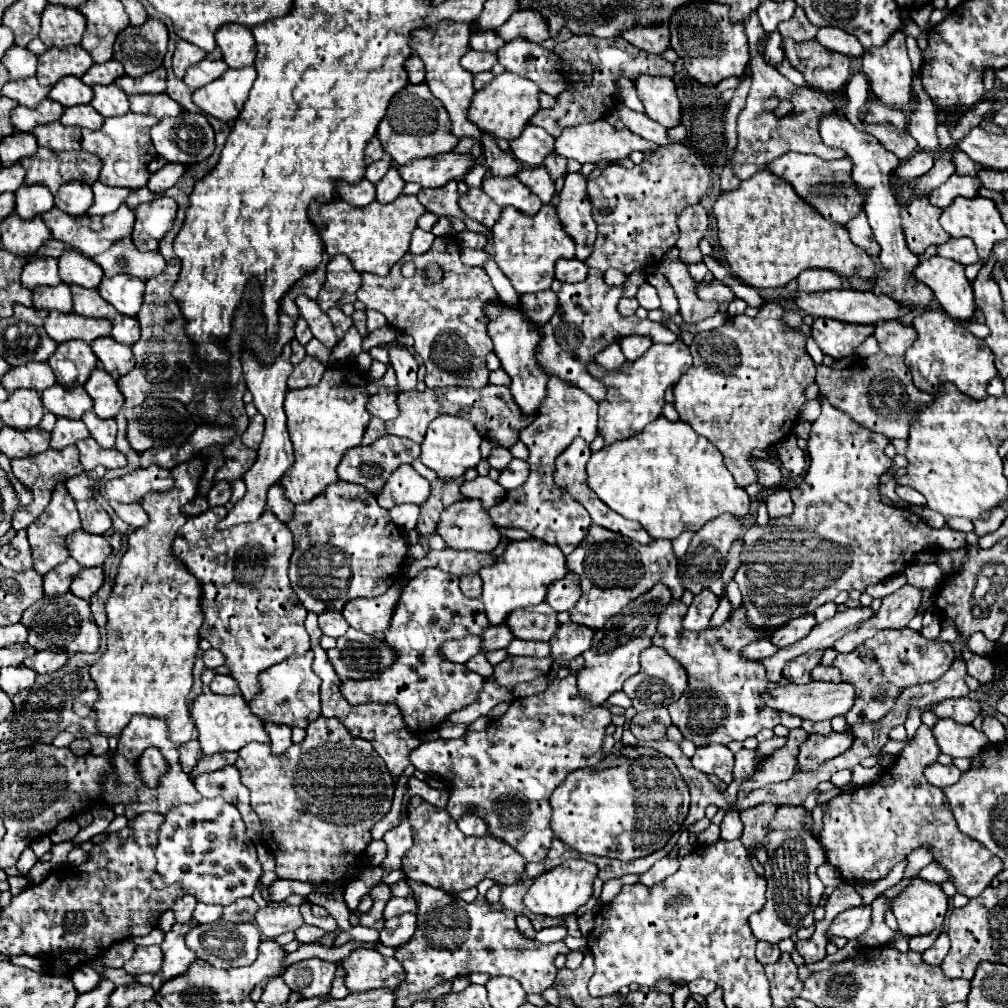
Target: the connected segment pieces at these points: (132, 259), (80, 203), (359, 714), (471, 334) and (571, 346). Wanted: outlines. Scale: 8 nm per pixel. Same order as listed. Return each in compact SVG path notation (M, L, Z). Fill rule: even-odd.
M130 237L120 239L116 245L112 245L112 249L108 249L108 253L96 255L94 261L104 269L106 277L130 275L130 277L138 277L142 281L156 277L166 267L166 263L158 251L140 253L132 245Z
M70 181L60 187L60 193L54 195L54 205L62 209L68 215L86 215L88 209L94 203L92 189L86 183L79 181Z
M308 612L306 617L306 629L308 629L308 635L312 639L312 651L314 651L314 663L312 663L312 669L314 673L322 679L322 685L320 685L320 695L322 695L322 715L324 717L336 717L340 719L356 737L364 737L372 743L372 747L380 753L380 757L386 761L386 767L392 775L402 775L402 771L410 765L408 761L408 753L412 749L416 749L416 745L420 745L420 739L418 735L414 733L408 733L408 727L404 725L402 717L400 717L400 709L396 709L396 705L378 705L378 703L366 703L366 705L358 705L358 707L352 707L348 705L348 701L344 701L342 693L340 693L340 677L334 673L332 665L328 663L328 657L326 657L326 651L318 645L318 639L322 637L322 631L320 631L320 625L318 624L318 615L314 612Z
M438 237L424 255L406 253L386 277L364 273L356 297L366 309L380 311L390 327L408 333L414 339L414 349L426 367L424 381L428 389L482 389L488 385L490 371L486 367L486 355L492 351L492 339L486 333L488 319L484 317L482 305L486 301L496 301L498 295L482 267L460 263L460 245L454 237ZM406 261L416 263L416 275L412 279L404 279L400 273L400 267ZM430 263L440 265L442 281L432 283L426 279L424 269Z
M602 273L590 275L586 281L576 285L564 283L558 293L560 309L544 325L544 341L540 343L540 353L536 353L544 369L548 369L548 375L572 381L574 385L584 389L590 397L594 397L598 403L602 399L602 383L598 383L588 373L586 367L600 349L606 349L610 343L614 343L618 337L624 335L648 335L652 343L674 343L678 339L676 333L662 323L640 317L622 317L618 313L618 301L622 299L622 293L624 285L620 287L606 285Z

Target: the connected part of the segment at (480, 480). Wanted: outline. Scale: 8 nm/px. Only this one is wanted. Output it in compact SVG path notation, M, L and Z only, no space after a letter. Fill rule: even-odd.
M480 475L476 479L472 479L472 481L464 481L460 491L468 499L480 499L484 509L490 509L490 507L498 505L506 495L504 487L498 481L492 481L490 477L480 477Z

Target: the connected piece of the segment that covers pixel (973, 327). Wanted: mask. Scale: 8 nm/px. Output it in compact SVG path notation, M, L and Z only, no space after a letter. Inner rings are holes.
M975 320L960 322L963 327L968 329L974 336L985 339L989 335L989 328L985 323L978 323Z

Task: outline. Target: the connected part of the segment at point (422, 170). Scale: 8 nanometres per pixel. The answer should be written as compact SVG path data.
M456 151L442 153L440 157L426 157L412 161L412 165L400 167L400 177L404 181L416 181L422 187L442 187L450 179L462 179L474 167L472 155L460 155Z

